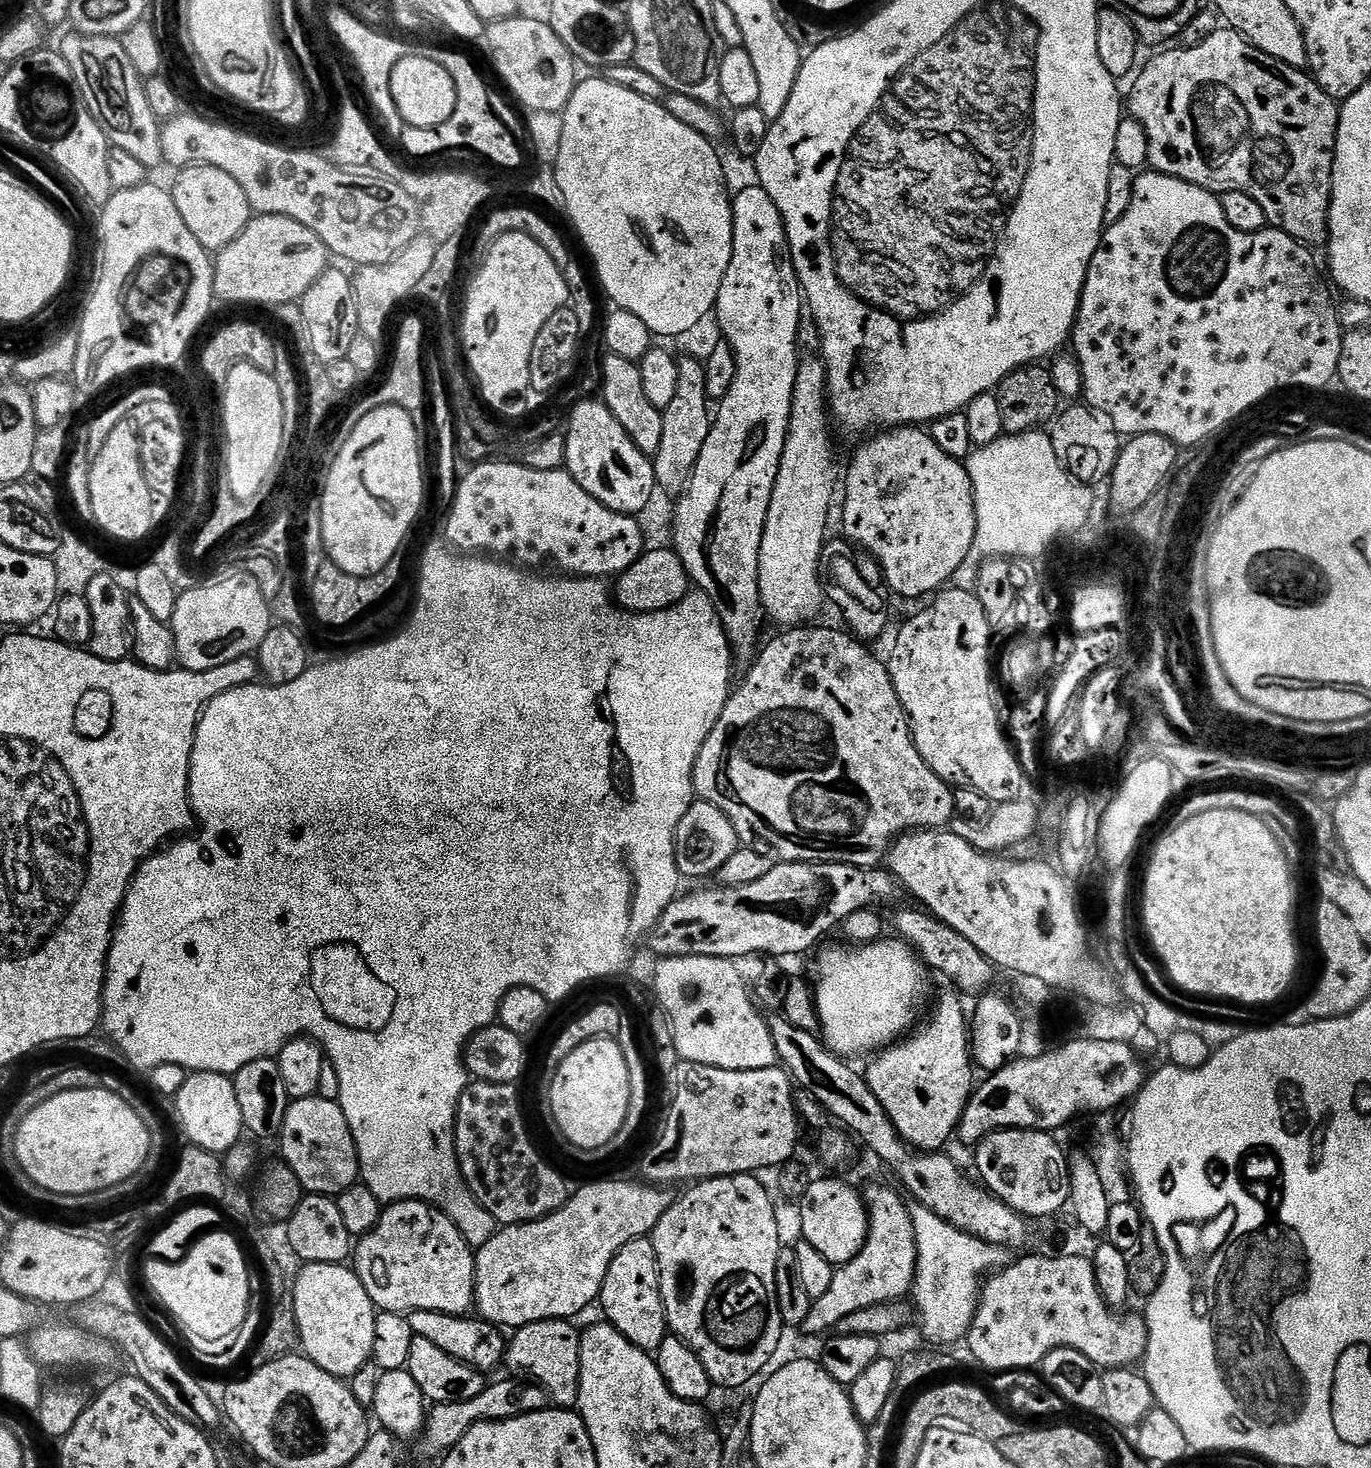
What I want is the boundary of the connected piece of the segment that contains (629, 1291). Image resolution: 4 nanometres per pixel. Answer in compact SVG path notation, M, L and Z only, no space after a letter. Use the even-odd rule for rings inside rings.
M641 1238L618 1250L614 1262L610 1262L610 1270L606 1270L598 1304L599 1307L604 1307L604 1312L608 1315L605 1316L607 1323L614 1325L627 1340L634 1342L634 1346L638 1346L643 1352L655 1353L665 1336L669 1335L670 1329L664 1318L664 1303L660 1297L660 1271L651 1239Z

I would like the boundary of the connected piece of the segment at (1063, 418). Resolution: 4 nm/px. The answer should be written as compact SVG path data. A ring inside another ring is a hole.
M1087 405L1069 406L1072 407L1065 411L1063 409L1055 417L1048 432L1055 456L1068 473L1080 483L1090 484L1093 483L1092 480L1107 479L1116 465L1117 456L1122 447L1119 433Z

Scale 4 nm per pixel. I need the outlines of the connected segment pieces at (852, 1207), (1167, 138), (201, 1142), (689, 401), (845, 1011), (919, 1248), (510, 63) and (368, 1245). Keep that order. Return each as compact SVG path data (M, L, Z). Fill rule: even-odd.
M847 1179L816 1180L808 1185L803 1197L798 1200L800 1206L799 1235L822 1258L834 1265L845 1264L859 1254L868 1237L868 1209L864 1207L863 1195L848 1183Z
M1218 30L1214 34L1210 34L1210 38L1206 38L1193 48L1176 46L1173 52L1164 52L1161 56L1154 57L1144 69L1142 68L1135 73L1137 76L1136 81L1132 84L1132 97L1129 100L1127 97L1126 108L1127 111L1128 108L1132 111L1129 112L1131 119L1137 120L1144 127L1148 139L1148 164L1155 171L1164 176L1185 180L1199 188L1207 188L1209 192L1217 194L1222 192L1250 194L1250 198L1254 198L1254 202L1258 202L1258 206L1262 206L1262 210L1266 210L1266 218L1271 227L1290 234L1290 238L1309 246L1323 245L1327 241L1328 211L1332 201L1332 167L1336 157L1340 109L1337 101L1327 96L1307 71L1292 68L1288 64L1270 58L1270 54L1258 50L1239 32L1231 30Z
M192 1072L186 1078L186 1086L178 1090L174 1098L176 1116L188 1135L189 1145L207 1152L225 1154L241 1143L246 1129L242 1122L242 1109L238 1106L238 1094L234 1094L232 1077L217 1072Z
M680 356L678 360L678 387L674 390L674 398L670 406L662 409L662 442L658 446L652 460L657 485L673 494L684 491L694 466L698 462L698 454L702 450L706 438L712 429L713 413L708 412L710 399L706 390L706 370L703 359L695 360L692 356Z
M899 938L888 939L848 950L852 952L840 948L819 949L814 980L819 1031L825 1048L838 1057L879 1053L917 1027L916 1015L928 996L930 972L909 944Z
M911 1201L908 1207L911 1225L914 1228L916 1266L915 1281L912 1284L911 1295L914 1298L914 1310L918 1312L920 1330L926 1341L932 1346L949 1347L948 1344L960 1343L967 1337L976 1316L979 1304L979 1292L982 1287L982 1277L999 1271L1008 1262L1008 1250L1001 1244L990 1244L977 1236L956 1228L952 1223L939 1218L929 1207Z
M519 14L510 19L495 20L487 25L484 42L488 44L488 48L492 52L497 72L511 92L527 107L527 111L561 113L568 105L578 82L578 75L576 76L578 64L573 53L558 37L558 34L554 33L549 24L531 20L531 18Z
M397 1200L381 1211L378 1222L354 1244L354 1271L372 1303L382 1312L441 1312L468 1316L476 1299L476 1257L462 1233L439 1208L422 1200Z

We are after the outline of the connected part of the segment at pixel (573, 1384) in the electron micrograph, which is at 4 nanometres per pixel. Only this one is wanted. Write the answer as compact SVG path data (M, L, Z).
M571 1319L543 1320L515 1329L506 1344L506 1364L521 1377L535 1382L548 1392L555 1407L568 1410L576 1404L580 1393L580 1334Z

